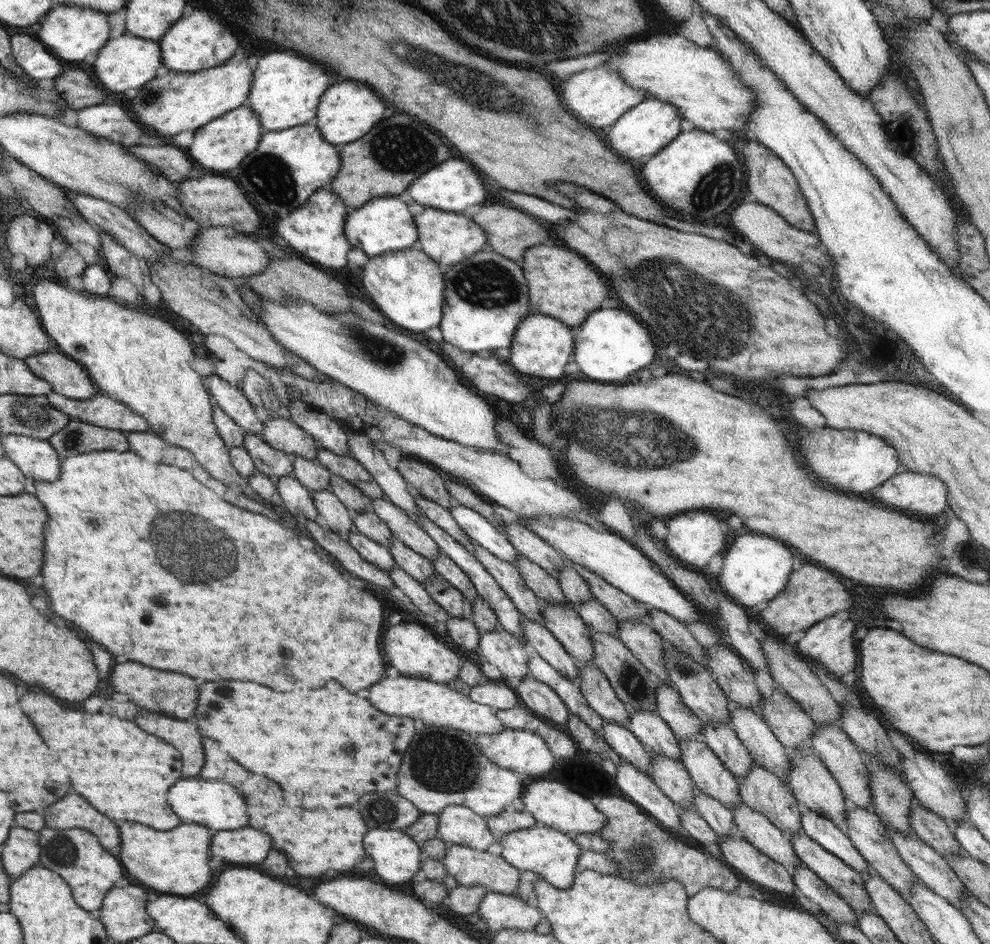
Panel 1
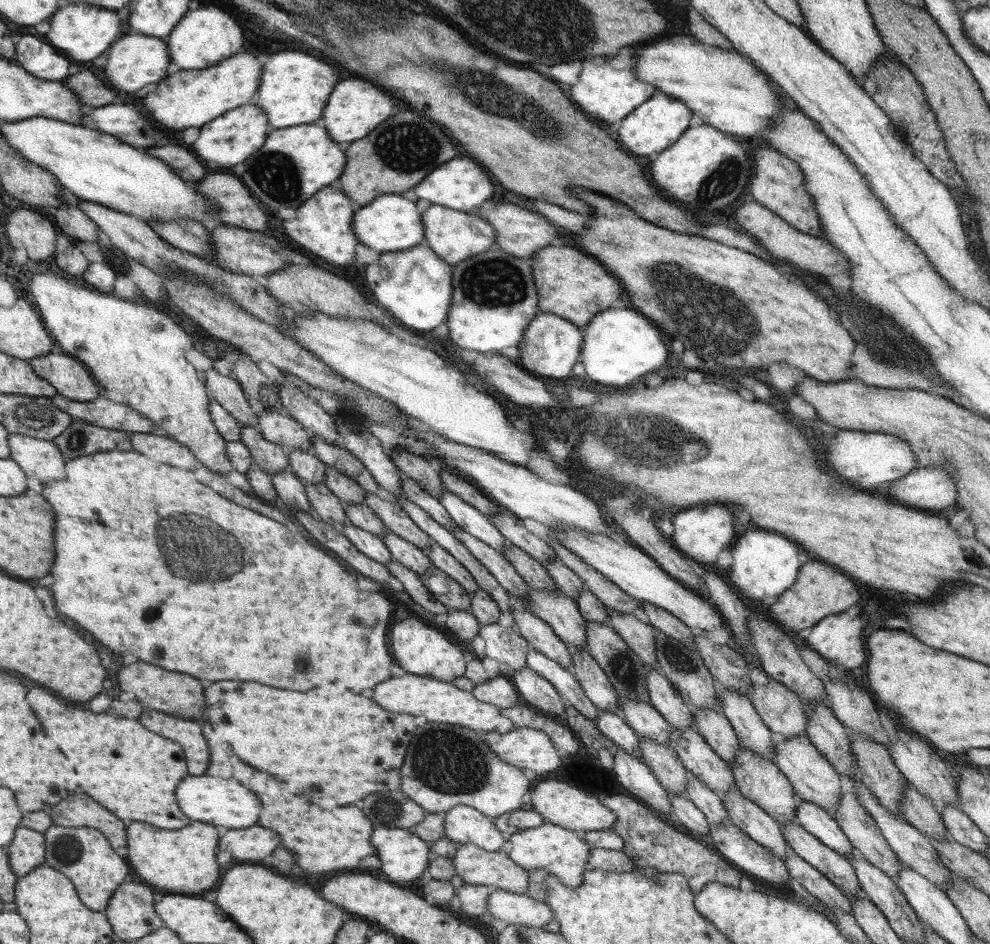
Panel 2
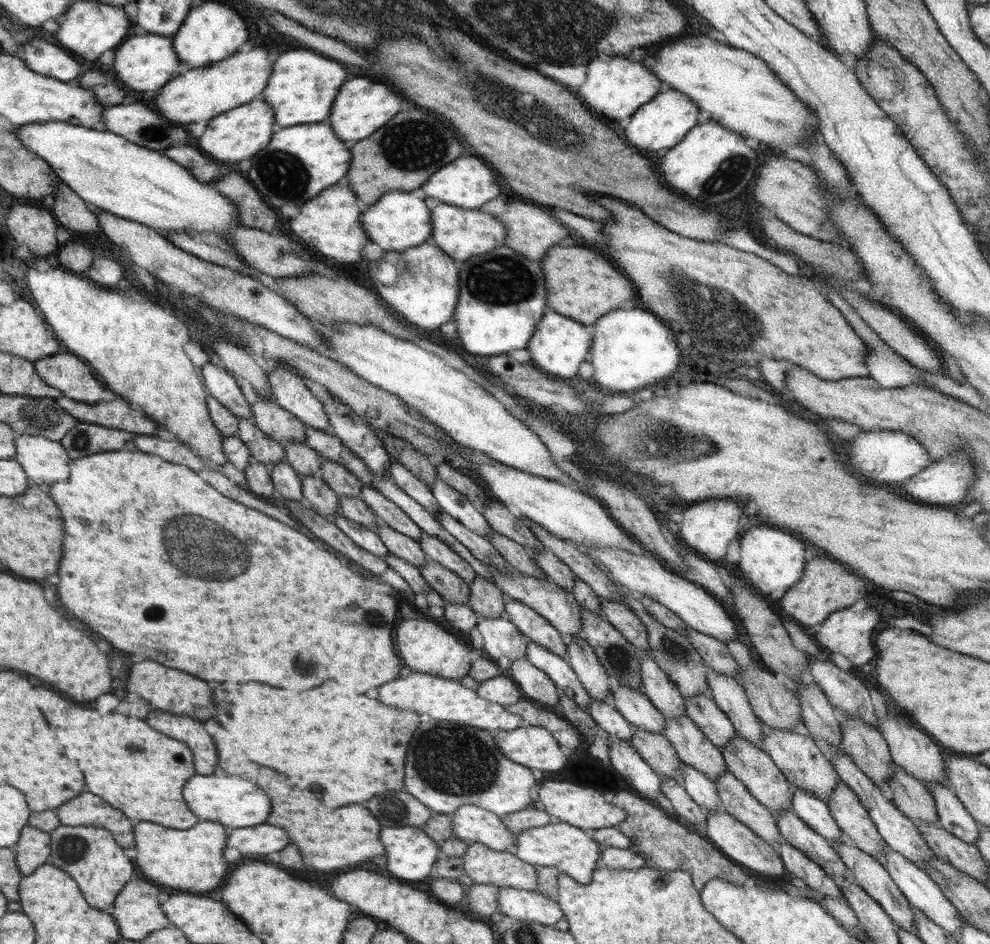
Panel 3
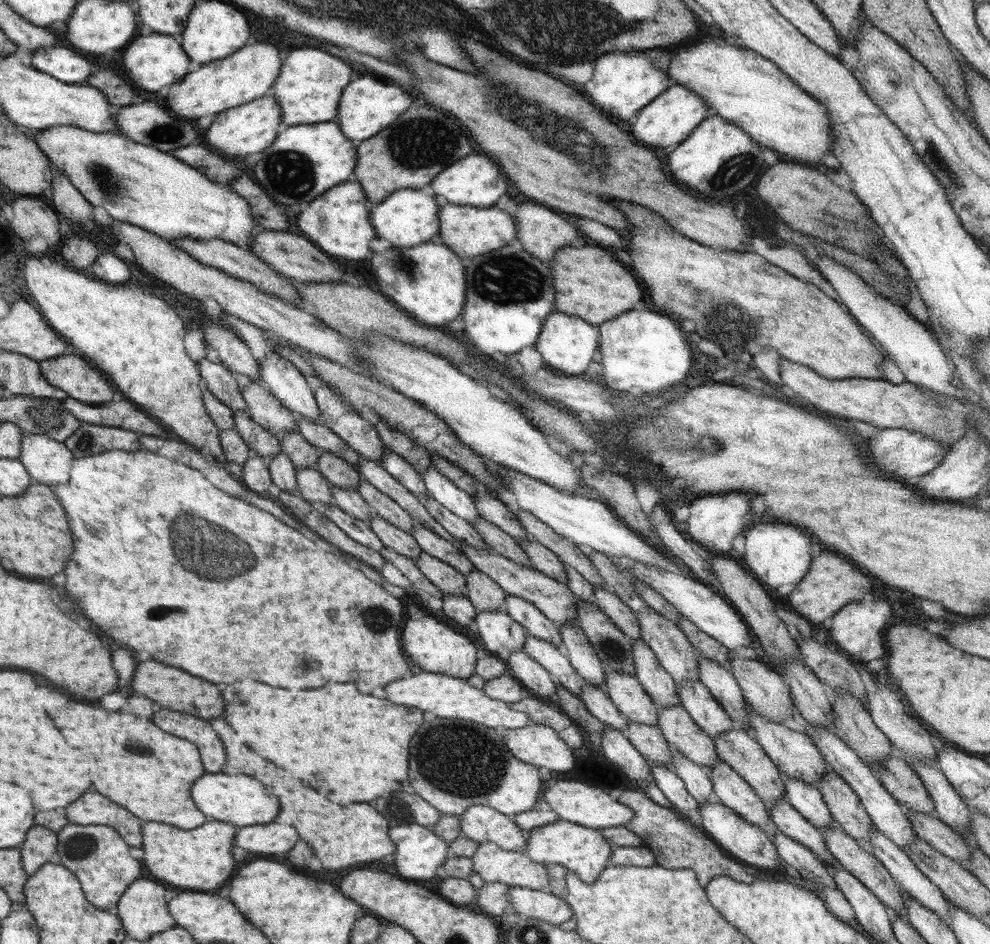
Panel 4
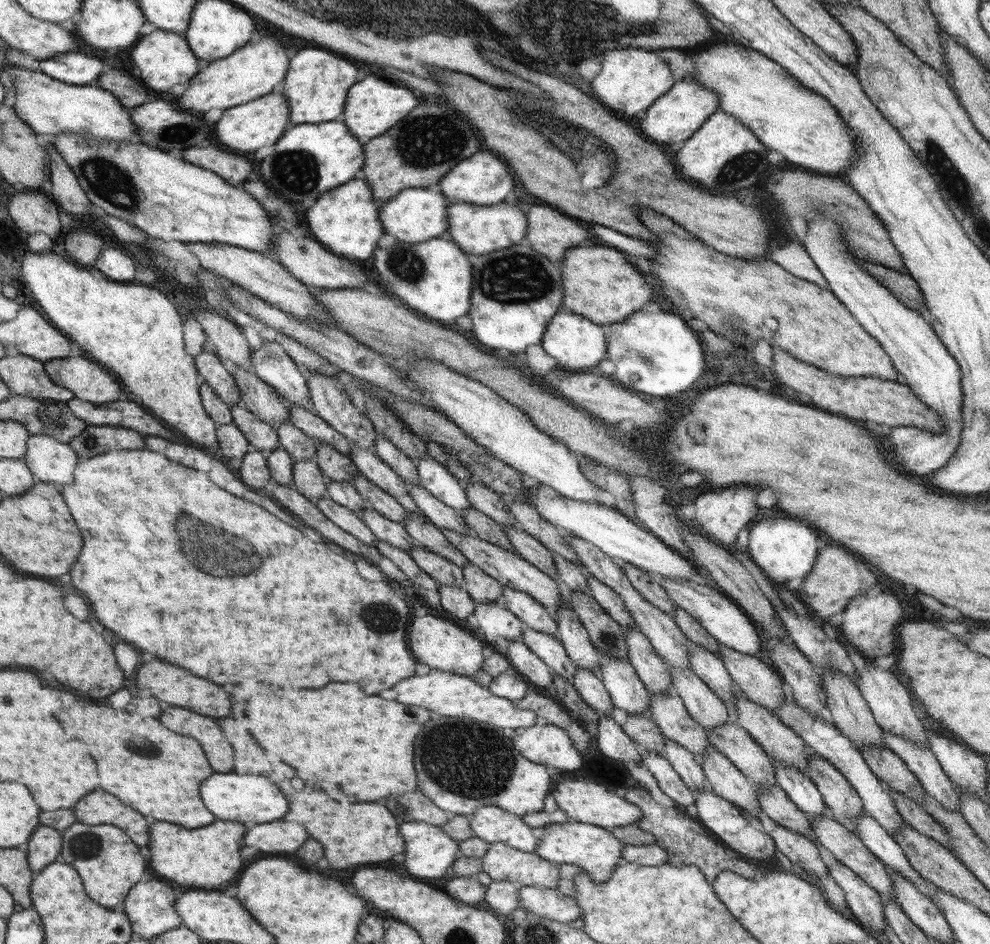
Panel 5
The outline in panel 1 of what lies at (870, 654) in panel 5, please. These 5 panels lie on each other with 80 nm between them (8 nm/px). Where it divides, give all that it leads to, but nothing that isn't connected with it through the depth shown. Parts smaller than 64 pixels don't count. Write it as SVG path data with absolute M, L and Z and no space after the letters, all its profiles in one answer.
M829 616L813 624L795 645L806 661L816 661L833 678L856 668L856 640L852 638L854 622Z

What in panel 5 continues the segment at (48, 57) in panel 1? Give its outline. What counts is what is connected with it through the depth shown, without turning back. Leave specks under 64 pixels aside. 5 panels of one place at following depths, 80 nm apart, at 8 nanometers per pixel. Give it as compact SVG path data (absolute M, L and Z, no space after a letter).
M82 51L63 52L58 56L41 60L40 70L55 77L56 80L84 86L94 84L104 72L104 62L100 62L98 58L86 56Z

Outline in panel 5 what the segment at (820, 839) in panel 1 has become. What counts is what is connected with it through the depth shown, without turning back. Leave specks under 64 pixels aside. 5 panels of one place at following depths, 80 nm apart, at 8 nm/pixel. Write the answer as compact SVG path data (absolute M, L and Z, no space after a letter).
M771 760L771 763L774 765L777 784L784 789L795 806L810 817L824 815L823 796L816 785L808 779L805 772L792 769L791 766L785 766L775 760Z

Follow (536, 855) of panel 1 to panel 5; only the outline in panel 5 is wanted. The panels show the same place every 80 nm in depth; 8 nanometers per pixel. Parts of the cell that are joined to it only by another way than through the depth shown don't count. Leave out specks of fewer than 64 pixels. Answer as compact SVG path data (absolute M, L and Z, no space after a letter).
M566 821L562 824L548 825L540 829L540 844L535 853L548 862L573 865L580 867L590 875L594 882L608 880L613 868L622 864L622 845L620 841L610 834L609 829L584 824L582 822Z

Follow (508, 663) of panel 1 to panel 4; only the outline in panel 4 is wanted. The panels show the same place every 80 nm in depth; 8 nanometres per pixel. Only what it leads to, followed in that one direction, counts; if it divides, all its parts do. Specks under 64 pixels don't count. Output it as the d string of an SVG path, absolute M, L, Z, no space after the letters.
M480 610L473 622L476 624L475 636L488 652L498 655L502 648L508 652L523 650L528 631L514 622L508 613Z

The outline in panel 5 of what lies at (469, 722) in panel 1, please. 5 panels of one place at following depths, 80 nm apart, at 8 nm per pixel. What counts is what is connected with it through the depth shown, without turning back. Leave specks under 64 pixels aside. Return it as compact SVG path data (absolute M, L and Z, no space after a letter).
M431 669L424 676L416 675L408 677L408 680L402 680L394 690L396 690L396 700L400 700L400 704L420 706L440 717L471 719L488 724L490 727L506 728L506 732L539 724L538 717L532 710L518 709L512 700L494 696L488 687L482 687L472 677L456 673Z

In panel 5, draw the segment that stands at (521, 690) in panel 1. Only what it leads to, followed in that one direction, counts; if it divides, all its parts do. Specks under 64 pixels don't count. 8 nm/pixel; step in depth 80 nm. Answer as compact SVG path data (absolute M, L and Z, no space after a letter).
M522 640L509 641L508 652L504 654L522 676L535 688L548 689L553 684L553 671L538 655L532 652Z

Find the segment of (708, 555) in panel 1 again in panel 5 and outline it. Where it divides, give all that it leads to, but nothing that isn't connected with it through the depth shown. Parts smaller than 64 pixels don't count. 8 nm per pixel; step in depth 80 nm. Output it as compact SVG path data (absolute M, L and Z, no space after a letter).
M736 486L736 488L726 488L722 492L714 490L696 497L691 506L691 517L698 522L700 533L720 544L725 549L735 546L738 532L744 530L748 523L756 516L758 506L756 506L758 492L748 488L748 486Z

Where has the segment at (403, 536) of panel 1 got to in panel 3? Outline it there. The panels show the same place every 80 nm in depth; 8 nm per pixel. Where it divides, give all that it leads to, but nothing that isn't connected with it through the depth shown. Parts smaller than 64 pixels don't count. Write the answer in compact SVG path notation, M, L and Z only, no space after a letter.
M364 485L358 497L371 508L377 518L390 528L409 536L412 540L421 539L423 530L397 504L380 494L380 491Z

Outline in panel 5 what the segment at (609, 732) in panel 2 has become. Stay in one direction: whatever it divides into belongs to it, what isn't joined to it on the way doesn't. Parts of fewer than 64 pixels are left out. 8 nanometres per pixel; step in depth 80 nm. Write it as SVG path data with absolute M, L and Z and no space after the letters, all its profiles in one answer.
M578 666L572 684L578 691L580 698L583 698L588 706L596 710L599 717L612 718L614 706L598 673L590 672L587 668Z

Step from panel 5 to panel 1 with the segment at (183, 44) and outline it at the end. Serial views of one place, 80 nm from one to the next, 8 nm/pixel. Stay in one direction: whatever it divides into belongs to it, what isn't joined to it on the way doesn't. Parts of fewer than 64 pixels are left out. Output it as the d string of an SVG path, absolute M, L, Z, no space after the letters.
M129 33L108 39L107 43L97 54L97 59L93 63L94 75L106 90L112 92L122 92L122 90L132 90L143 87L148 81L156 78L156 70L163 65L162 52L158 40L146 40Z

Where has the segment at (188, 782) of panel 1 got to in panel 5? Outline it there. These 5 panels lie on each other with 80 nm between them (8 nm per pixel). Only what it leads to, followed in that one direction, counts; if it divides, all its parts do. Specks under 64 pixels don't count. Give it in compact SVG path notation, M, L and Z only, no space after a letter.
M215 772L210 780L204 780L204 788L199 788L200 798L204 806L220 820L239 822L247 828L254 824L266 824L272 820L280 820L288 812L288 800L282 792L264 776L238 776L231 772Z

